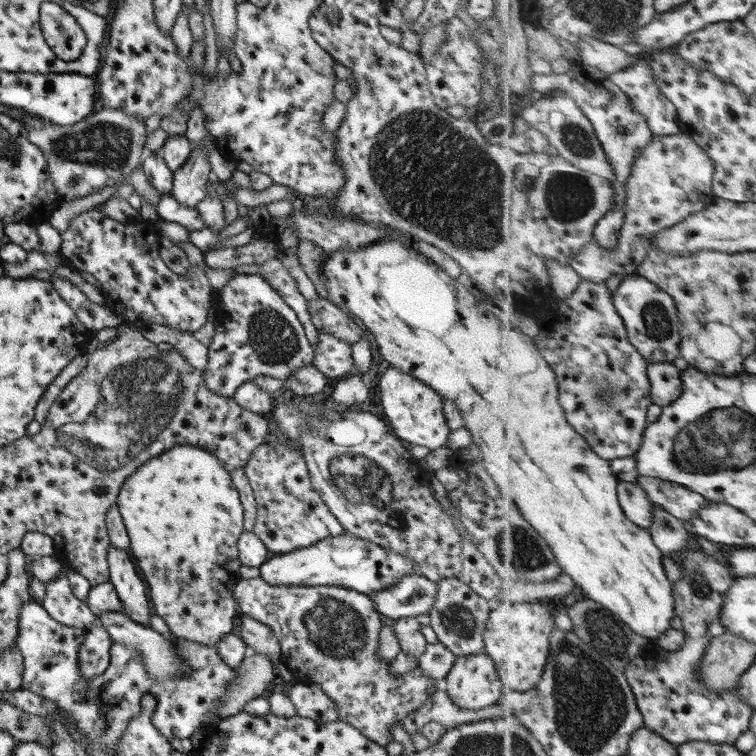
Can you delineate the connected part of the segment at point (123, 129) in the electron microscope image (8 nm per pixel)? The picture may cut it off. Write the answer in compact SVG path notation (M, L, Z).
M102 108L78 123L63 126L35 116L19 121L24 124L27 140L38 146L46 158L47 174L60 202L113 186L139 168L139 155L146 139L144 120L132 118L119 109Z

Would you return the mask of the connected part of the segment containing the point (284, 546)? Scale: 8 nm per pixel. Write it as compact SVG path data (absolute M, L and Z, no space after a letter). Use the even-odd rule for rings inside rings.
M284 441L273 448L262 443L250 452L242 469L256 503L252 533L271 555L285 554L311 546L324 538L345 533L335 516L329 513L319 495L312 489L300 450L291 448Z

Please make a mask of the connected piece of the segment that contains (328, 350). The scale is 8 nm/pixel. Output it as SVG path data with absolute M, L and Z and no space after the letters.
M320 330L317 332L318 343L313 346L311 365L329 379L356 373L349 343L337 340Z

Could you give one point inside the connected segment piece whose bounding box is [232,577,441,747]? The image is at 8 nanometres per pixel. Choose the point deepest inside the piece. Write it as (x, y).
(328, 635)

